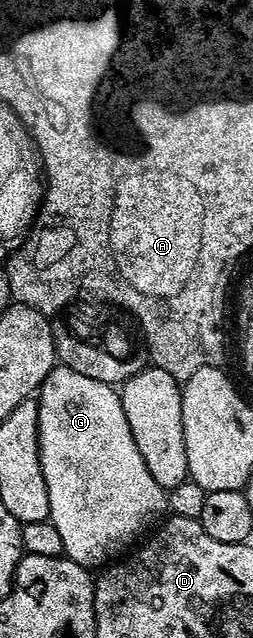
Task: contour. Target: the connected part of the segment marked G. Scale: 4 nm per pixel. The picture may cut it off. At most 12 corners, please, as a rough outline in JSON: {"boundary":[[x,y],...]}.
{"boundary":[[117,387],[38,391],[48,517],[100,568],[160,513]]}

